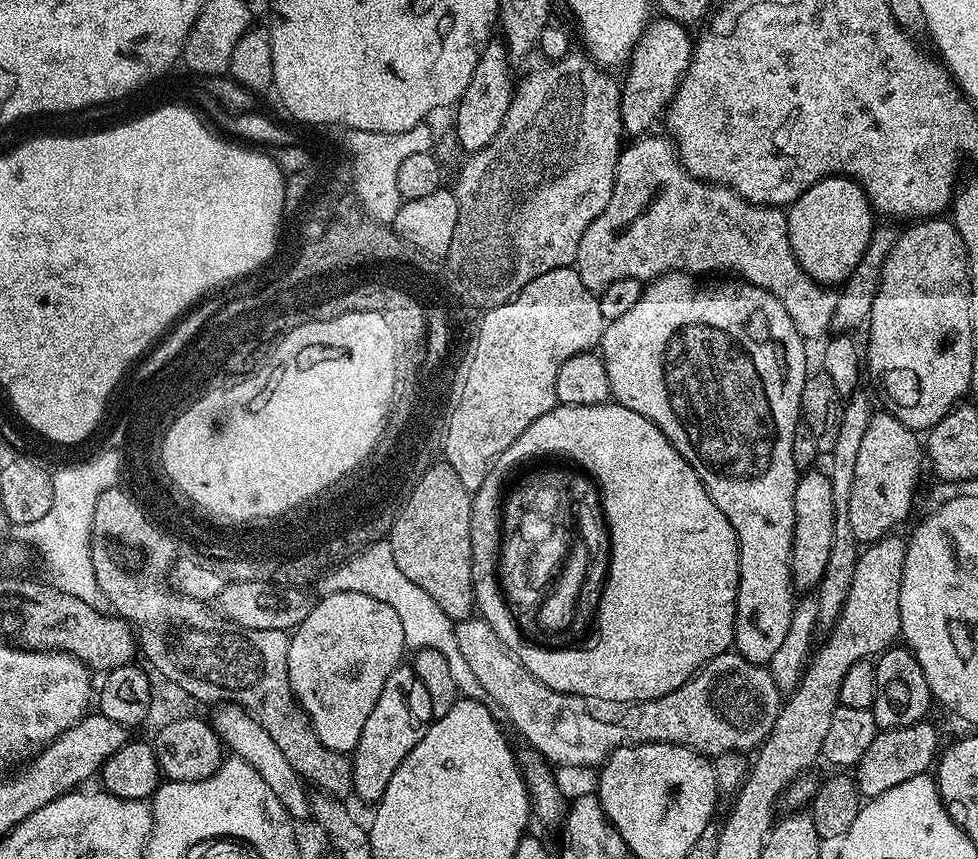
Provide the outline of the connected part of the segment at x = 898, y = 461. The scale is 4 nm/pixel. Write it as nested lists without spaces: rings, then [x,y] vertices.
[[[886,410],[873,411],[870,426],[866,426],[866,435],[862,437],[862,447],[858,449],[858,463],[854,465],[854,486],[850,486],[850,523],[854,538],[860,546],[867,546],[884,539],[908,516],[912,508],[912,499],[916,496],[916,479],[920,476],[922,464],[922,440],[912,429],[902,426]]]

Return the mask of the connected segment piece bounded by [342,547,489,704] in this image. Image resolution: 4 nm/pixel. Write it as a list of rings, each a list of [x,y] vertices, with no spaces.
[[[388,547],[372,548],[367,557],[361,556],[359,562],[355,564],[354,572],[345,573],[342,580],[345,580],[343,587],[347,591],[354,594],[370,594],[370,598],[378,598],[378,602],[386,602],[396,611],[398,622],[402,622],[404,643],[409,649],[429,648],[430,650],[438,650],[438,654],[442,654],[442,658],[446,658],[446,662],[450,662],[450,674],[454,674],[456,691],[463,699],[477,700],[483,704],[489,703],[486,690],[482,690],[482,682],[478,682],[478,677],[470,671],[470,665],[466,662],[466,658],[462,658],[462,650],[458,647],[458,638],[456,637],[456,624],[449,616],[442,614],[442,606],[438,606],[438,602],[434,602],[434,598],[430,598],[430,594],[426,594],[426,590],[422,590],[422,586],[414,586],[414,582],[405,580],[404,576],[401,576],[400,572],[396,570],[396,565],[392,564]]]

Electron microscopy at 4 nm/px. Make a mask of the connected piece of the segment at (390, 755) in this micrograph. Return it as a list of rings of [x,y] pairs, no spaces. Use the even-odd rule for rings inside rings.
[[[411,666],[395,668],[390,678],[386,678],[386,686],[382,686],[382,694],[378,694],[374,711],[370,713],[370,718],[366,718],[366,726],[362,726],[362,734],[352,756],[352,787],[355,795],[379,802],[390,778],[394,778],[394,770],[398,770],[406,754],[410,754],[410,750],[422,742],[432,721],[430,693],[422,684],[422,678]]]

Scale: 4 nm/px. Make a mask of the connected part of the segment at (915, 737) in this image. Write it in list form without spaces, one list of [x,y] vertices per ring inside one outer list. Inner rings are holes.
[[[928,723],[877,731],[874,742],[870,742],[866,754],[862,754],[862,758],[854,766],[854,779],[861,797],[871,798],[886,794],[886,790],[894,790],[894,786],[902,786],[902,782],[910,778],[925,775],[937,763],[941,744],[936,737],[935,726]]]

